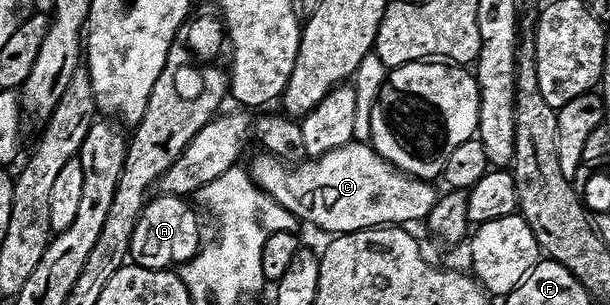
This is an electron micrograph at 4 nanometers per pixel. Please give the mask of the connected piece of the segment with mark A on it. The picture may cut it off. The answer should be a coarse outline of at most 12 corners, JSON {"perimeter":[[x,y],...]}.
{"perimeter":[[154,194],[135,223],[132,262],[164,271],[203,238],[188,198]]}

